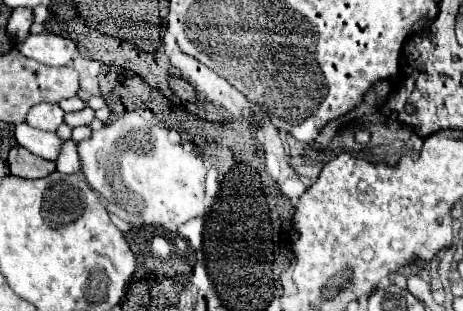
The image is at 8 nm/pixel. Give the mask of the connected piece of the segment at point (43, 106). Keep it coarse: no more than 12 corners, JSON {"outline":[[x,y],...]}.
{"outline":[[38,103],[26,123],[42,131],[56,131],[64,111],[56,103]]}

